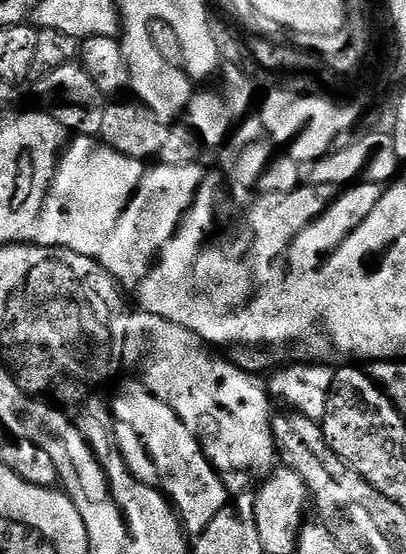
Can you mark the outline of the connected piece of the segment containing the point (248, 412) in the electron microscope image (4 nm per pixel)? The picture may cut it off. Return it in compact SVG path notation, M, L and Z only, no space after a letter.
M132 311L132 314L124 321L124 378L120 381L120 390L110 401L112 415L112 431L120 457L124 460L124 466L132 472L132 476L142 485L149 485L152 489L158 489L168 498L171 506L176 511L185 534L199 535L201 531L222 511L227 505L232 504L241 493L249 488L255 473L263 469L271 470L277 460L276 445L272 442L272 417L268 413L270 403L269 392L265 382L259 381L259 376L245 371L231 360L219 361L217 354L209 346L205 345L199 337L194 336L186 327L178 327L178 323L170 323L158 315Z

